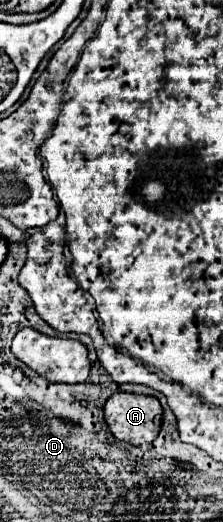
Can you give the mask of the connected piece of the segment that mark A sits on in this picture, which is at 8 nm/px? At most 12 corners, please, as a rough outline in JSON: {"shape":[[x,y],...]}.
{"shape":[[114,393],[104,413],[114,437],[152,443],[162,405],[150,395]]}

